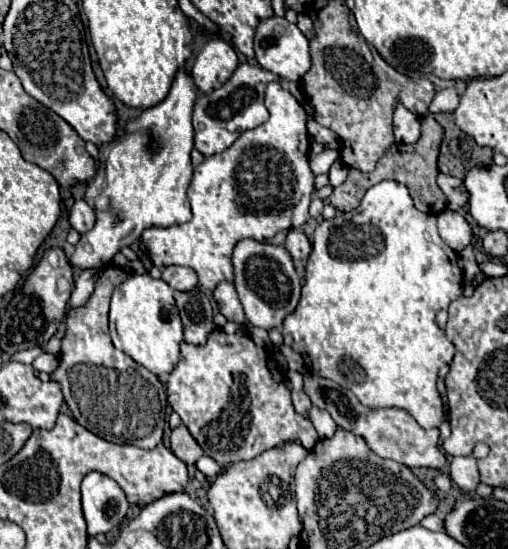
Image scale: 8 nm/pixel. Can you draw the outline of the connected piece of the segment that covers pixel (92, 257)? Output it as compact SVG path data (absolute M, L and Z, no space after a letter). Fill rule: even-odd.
M179 70L167 98L157 106L147 108L133 124L129 124L135 128L127 140L119 140L111 146L111 152L105 160L101 206L93 206L97 212L97 222L93 230L85 232L77 242L75 252L69 258L73 270L105 268L113 256L121 248L131 246L143 230L151 226L171 226L191 220L187 188L193 172L189 154L193 150L191 112L195 98L197 92L191 76L185 70ZM127 172L133 178L127 178Z

